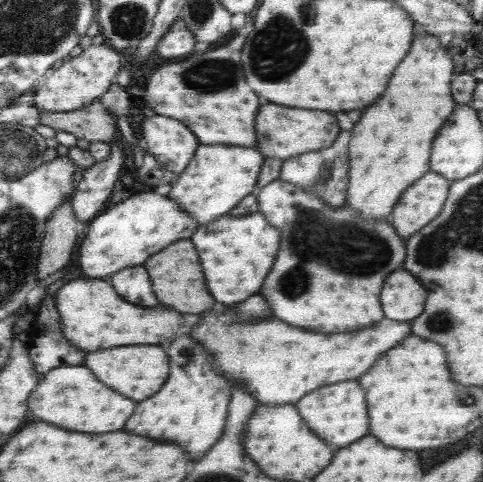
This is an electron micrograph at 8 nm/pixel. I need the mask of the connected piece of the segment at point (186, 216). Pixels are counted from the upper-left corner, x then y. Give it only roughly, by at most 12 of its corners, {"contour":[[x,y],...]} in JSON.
{"contour":[[136,193],[84,229],[79,263],[109,280],[199,228],[168,195]]}

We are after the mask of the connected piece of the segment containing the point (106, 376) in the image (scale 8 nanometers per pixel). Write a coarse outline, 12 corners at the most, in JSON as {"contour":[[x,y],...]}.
{"contour":[[115,346],[86,366],[119,394],[154,397],[170,377],[167,347]]}

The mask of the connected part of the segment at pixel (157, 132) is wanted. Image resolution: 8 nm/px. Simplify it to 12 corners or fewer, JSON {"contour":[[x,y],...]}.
{"contour":[[177,118],[142,121],[142,146],[175,175],[195,156],[194,131]]}

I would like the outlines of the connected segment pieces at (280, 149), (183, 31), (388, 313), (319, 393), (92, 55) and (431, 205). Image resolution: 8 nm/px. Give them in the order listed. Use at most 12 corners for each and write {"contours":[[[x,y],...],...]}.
{"contours":[[[261,104],[262,156],[285,160],[333,144],[340,128],[321,110]],[[179,18],[159,42],[164,58],[196,51],[194,31]],[[401,267],[379,294],[383,316],[419,316],[425,288]],[[359,383],[311,390],[297,404],[309,430],[331,446],[367,434]],[[89,46],[34,92],[47,112],[82,109],[115,84],[119,49]],[[429,170],[386,221],[402,240],[431,222],[448,180]]]}

